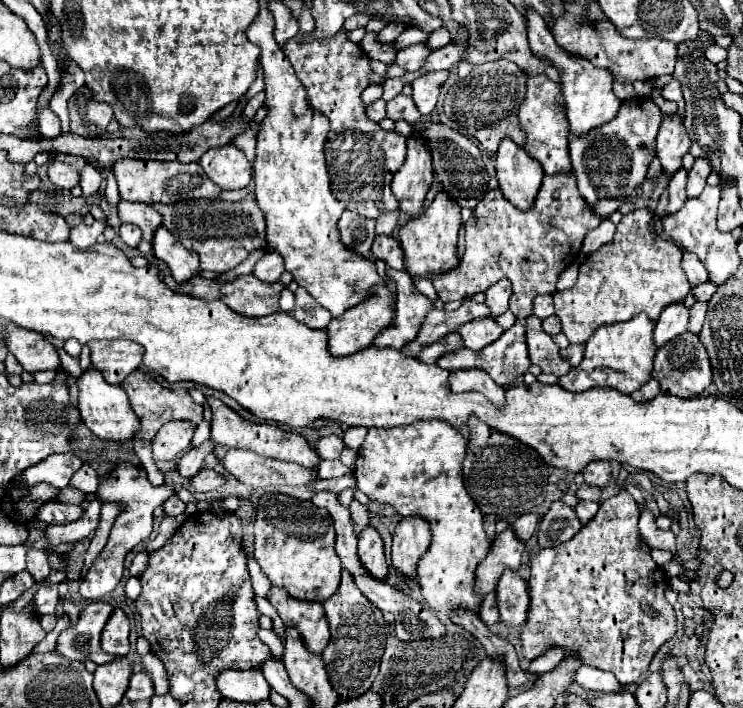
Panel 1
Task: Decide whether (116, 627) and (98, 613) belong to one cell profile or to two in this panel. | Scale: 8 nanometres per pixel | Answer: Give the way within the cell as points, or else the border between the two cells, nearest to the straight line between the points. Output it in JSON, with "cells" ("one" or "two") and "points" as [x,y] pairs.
{"cells":"two","points":[[116,606],[115,612],[113,612],[112,616],[108,619],[108,622],[104,627],[103,633],[101,634],[101,648],[106,653],[118,657]]}

